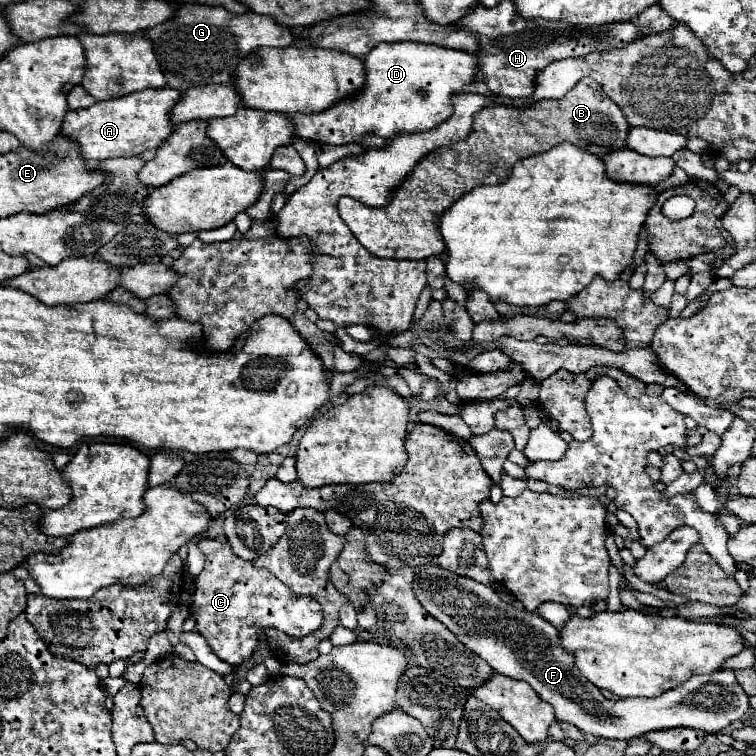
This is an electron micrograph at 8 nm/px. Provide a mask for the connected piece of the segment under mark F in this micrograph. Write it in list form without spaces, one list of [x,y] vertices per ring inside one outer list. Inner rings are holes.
[[[432,566],[432,576],[426,576],[424,572],[416,574],[414,594],[430,616],[438,618],[452,630],[458,640],[486,660],[492,670],[528,682],[542,700],[554,706],[558,720],[570,722],[594,738],[632,740],[646,732],[678,726],[702,728],[708,734],[714,734],[728,724],[742,720],[750,708],[750,698],[730,670],[692,676],[674,690],[650,700],[606,700],[594,684],[582,678],[582,672],[574,666],[574,656],[560,646],[558,630],[538,614],[516,610],[510,602],[504,602],[494,588],[450,574],[440,566]]]

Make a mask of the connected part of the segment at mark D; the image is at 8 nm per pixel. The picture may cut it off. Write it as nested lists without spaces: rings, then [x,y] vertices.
[[[422,42],[380,43],[374,50],[370,50],[370,54],[366,54],[364,66],[366,66],[366,86],[354,98],[338,102],[332,110],[324,110],[320,114],[292,116],[298,136],[316,144],[348,144],[348,142],[358,142],[364,134],[392,138],[400,132],[412,134],[412,132],[430,130],[452,116],[452,98],[466,84],[472,84],[478,74],[478,58],[474,54],[434,44],[422,44]]]

